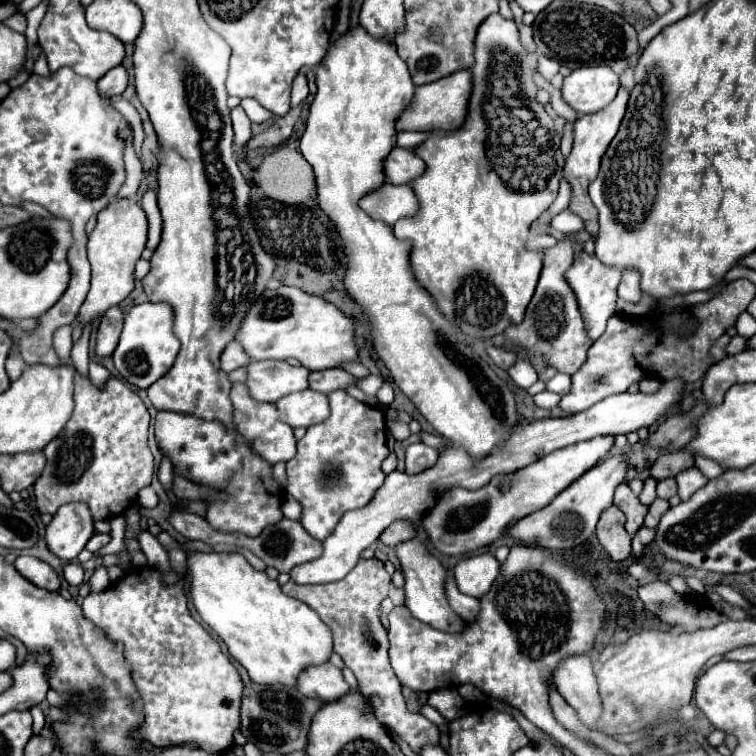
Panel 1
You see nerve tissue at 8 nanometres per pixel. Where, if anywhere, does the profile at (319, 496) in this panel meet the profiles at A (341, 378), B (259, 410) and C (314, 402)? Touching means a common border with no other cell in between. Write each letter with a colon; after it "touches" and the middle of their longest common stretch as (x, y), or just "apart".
A: touches (336, 390)
B: touches (295, 452)
C: touches (326, 418)

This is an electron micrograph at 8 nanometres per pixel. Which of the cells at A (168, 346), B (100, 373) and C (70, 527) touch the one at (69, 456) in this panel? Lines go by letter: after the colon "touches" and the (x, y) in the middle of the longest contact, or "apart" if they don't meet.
A: touches (126, 382)
B: touches (96, 386)
C: touches (82, 503)

